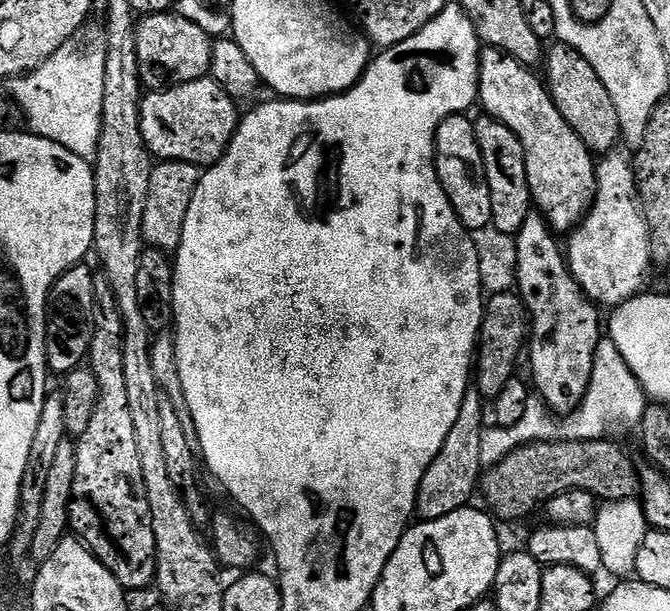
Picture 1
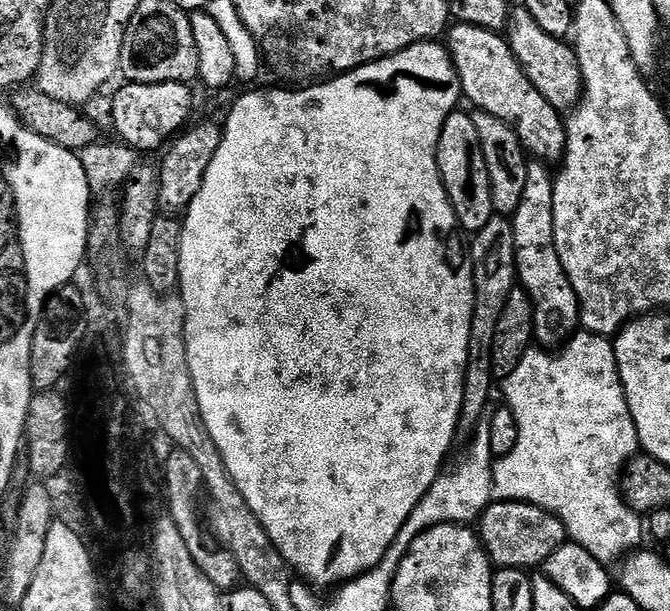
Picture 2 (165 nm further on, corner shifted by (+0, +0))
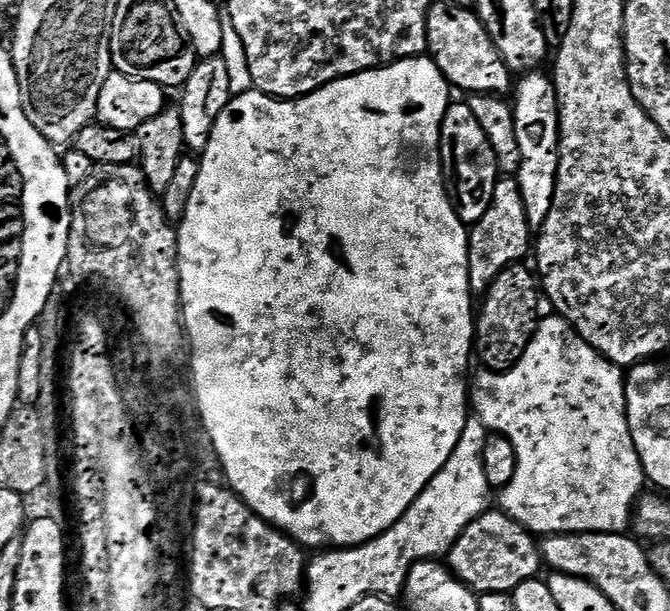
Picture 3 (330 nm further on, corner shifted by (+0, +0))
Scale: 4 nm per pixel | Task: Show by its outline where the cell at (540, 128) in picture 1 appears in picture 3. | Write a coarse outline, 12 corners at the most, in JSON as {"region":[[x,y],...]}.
{"region":[[433,3],[427,55],[453,89],[503,97],[513,73],[471,7]]}

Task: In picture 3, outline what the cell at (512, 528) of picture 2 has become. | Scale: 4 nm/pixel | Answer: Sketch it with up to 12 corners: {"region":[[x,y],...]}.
{"region":[[503,510],[454,542],[447,567],[473,592],[541,575],[537,537]]}

